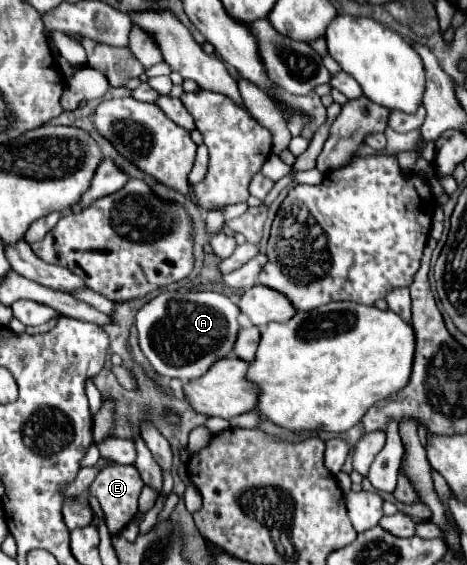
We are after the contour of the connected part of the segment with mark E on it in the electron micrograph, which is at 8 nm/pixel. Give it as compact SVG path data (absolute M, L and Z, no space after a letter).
M114 463L100 471L89 487L89 495L97 497L111 535L119 535L139 509L143 481L134 465Z

